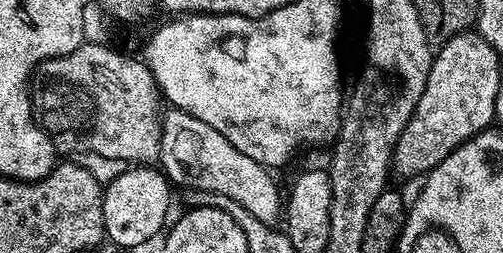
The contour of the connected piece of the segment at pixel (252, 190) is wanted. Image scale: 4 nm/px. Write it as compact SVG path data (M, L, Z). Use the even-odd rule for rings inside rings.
M174 107L168 108L161 117L161 147L158 164L172 186L187 185L188 190L220 192L241 203L250 215L268 223L281 217L279 185L270 177L268 166L241 155L221 131L213 131L209 123L201 123L193 115Z

